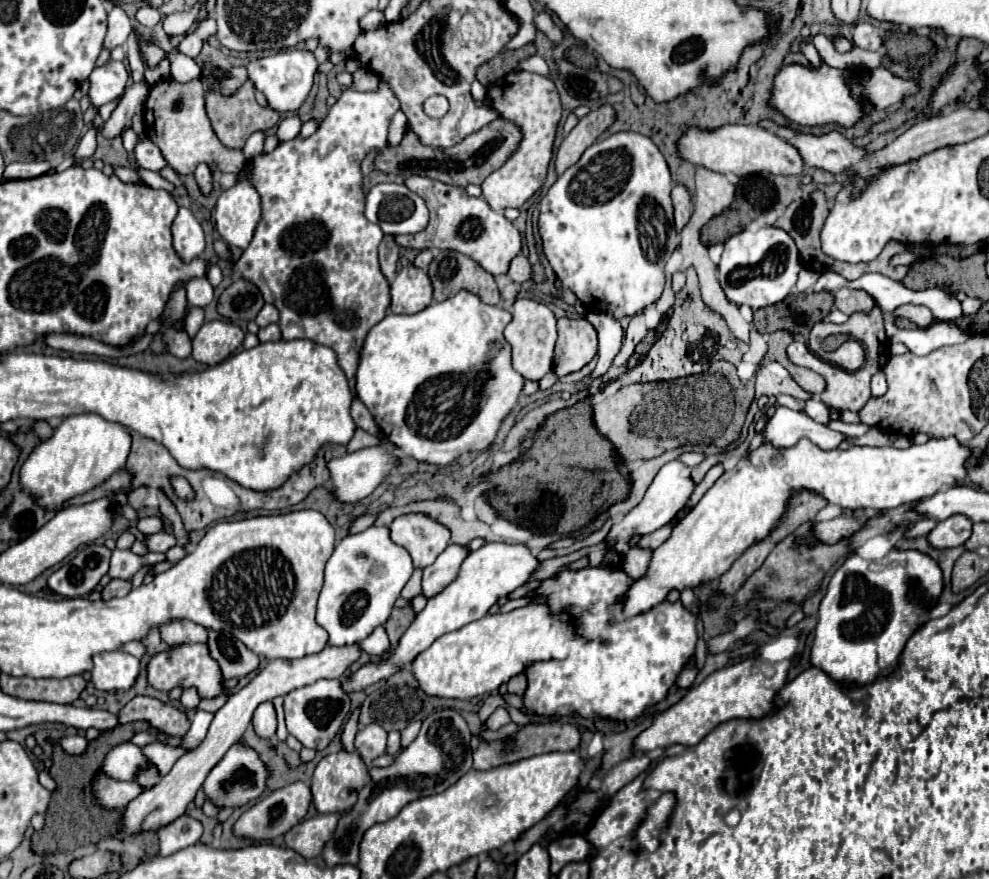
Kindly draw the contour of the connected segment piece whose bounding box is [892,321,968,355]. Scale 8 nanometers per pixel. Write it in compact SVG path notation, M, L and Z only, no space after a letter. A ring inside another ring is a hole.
M932 323L926 329L898 329L894 325L892 331L898 331L900 343L904 343L914 355L928 355L934 349L940 349L944 345L956 345L964 343L968 339L966 333L962 333L954 323Z

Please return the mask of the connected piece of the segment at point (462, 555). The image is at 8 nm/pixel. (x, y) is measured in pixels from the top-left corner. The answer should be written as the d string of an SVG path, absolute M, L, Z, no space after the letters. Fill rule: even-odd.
M450 543L438 559L424 569L424 579L422 579L422 595L432 597L440 593L446 585L450 585L460 571L462 561L470 555L470 549L466 545L454 545Z

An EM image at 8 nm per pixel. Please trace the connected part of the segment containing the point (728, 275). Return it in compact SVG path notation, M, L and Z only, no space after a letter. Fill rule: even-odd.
M762 227L758 231L740 231L726 239L718 263L718 281L730 301L760 309L784 299L790 287L796 285L800 269L802 265L794 239L778 227Z

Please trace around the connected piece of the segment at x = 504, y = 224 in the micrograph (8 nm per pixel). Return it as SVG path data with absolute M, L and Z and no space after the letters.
M420 175L408 177L406 187L418 193L426 201L428 211L430 211L430 221L428 221L428 227L416 235L396 237L398 245L412 247L412 249L438 247L438 249L460 251L468 255L470 259L478 261L478 265L484 267L494 277L504 275L508 271L508 263L522 249L522 237L518 229L512 225L512 221L508 221L502 213L492 211L484 199L470 197L460 187L452 187L434 179L424 179Z

